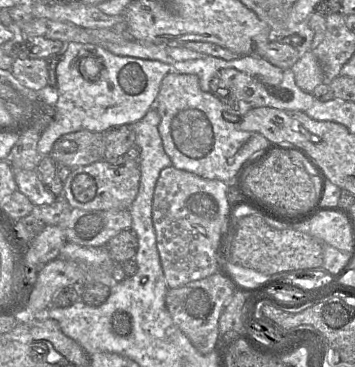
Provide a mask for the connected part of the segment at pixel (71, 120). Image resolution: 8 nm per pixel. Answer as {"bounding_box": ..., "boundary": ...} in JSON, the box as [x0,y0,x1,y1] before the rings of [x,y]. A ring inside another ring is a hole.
{"bounding_box":[37,43,170,156],"boundary":[[[90,43],[65,44],[61,61],[56,68],[57,100],[52,122],[42,131],[37,143],[41,156],[49,156],[54,143],[63,135],[87,130],[104,133],[125,124],[134,124],[154,108],[162,79],[170,73],[169,64],[156,61],[118,56],[105,47]],[[95,56],[101,63],[101,71],[95,80],[87,80],[78,68],[79,61]]]}

